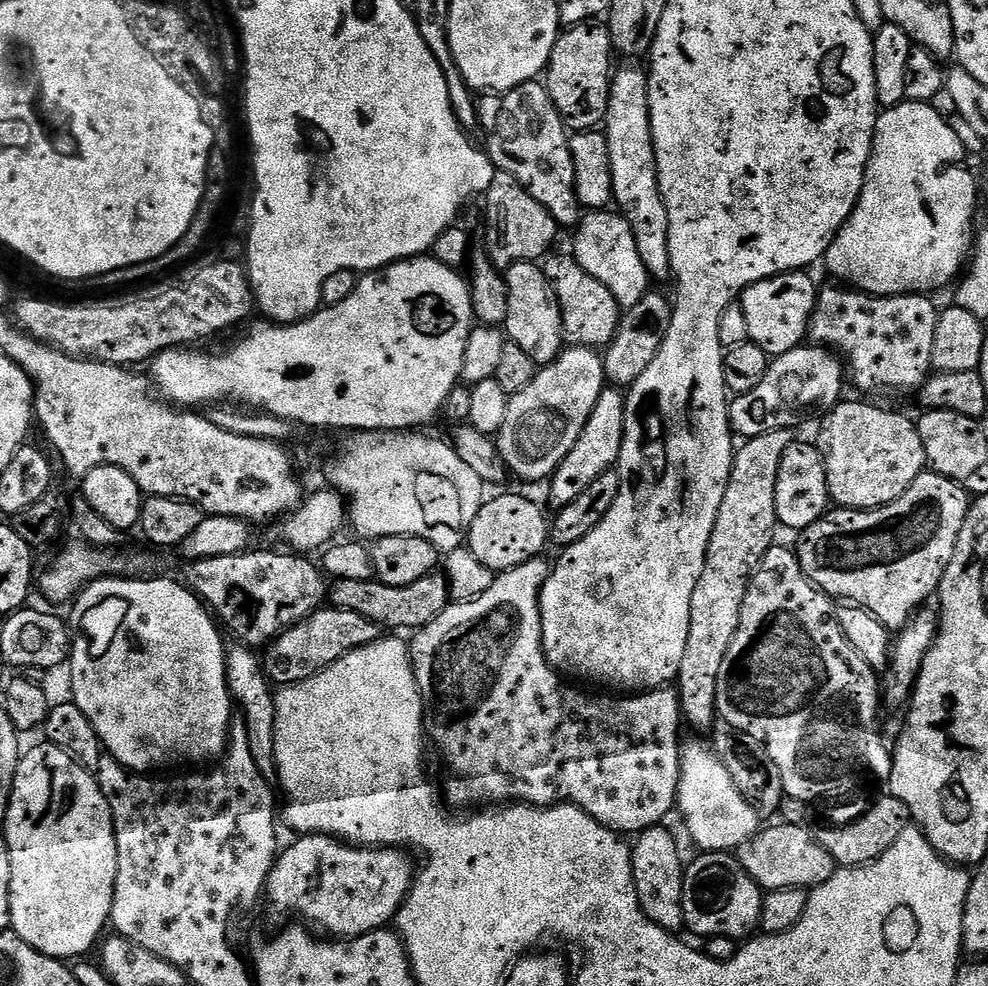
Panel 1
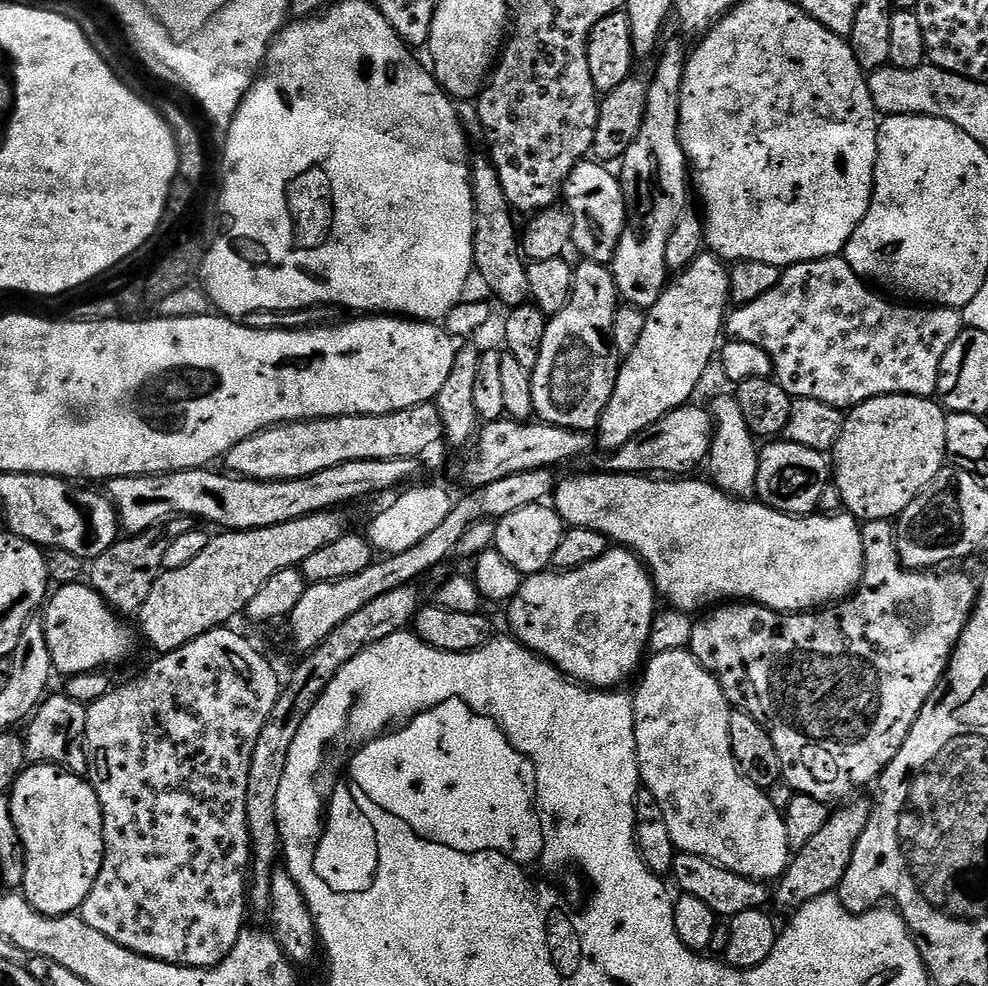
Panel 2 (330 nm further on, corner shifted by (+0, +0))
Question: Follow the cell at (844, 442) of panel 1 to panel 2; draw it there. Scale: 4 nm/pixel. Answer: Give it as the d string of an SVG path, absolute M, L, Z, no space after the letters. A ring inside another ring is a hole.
M879 396L862 402L845 415L842 434L838 434L838 442L830 453L830 464L834 469L834 483L841 491L841 502L846 509L847 515L856 517L857 521L860 522L871 522L873 520L892 522L903 514L906 506L910 506L910 502L914 502L914 498L918 498L918 494L922 494L922 490L926 490L926 486L930 486L930 482L934 482L936 475L946 466L947 455L946 412L935 399L926 396Z

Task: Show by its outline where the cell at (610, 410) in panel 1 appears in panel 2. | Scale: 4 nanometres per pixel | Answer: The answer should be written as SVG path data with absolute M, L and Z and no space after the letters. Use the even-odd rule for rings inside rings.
M705 250L700 255L694 257L685 268L679 269L678 275L680 276L673 279L671 282L664 285L664 293L662 298L658 298L658 302L654 307L647 309L646 312L646 327L642 330L642 338L638 338L638 346L634 346L634 350L629 356L623 357L620 371L616 374L616 385L614 390L610 394L610 402L605 406L604 412L600 416L600 423L598 425L598 444L604 447L605 453L613 452L618 450L622 446L626 446L626 442L630 442L630 438L634 438L642 430L646 430L654 422L658 422L666 414L670 414L676 408L680 408L686 403L689 403L693 399L692 396L696 392L696 387L700 384L700 379L708 372L708 367L713 367L714 357L718 352L718 343L716 339L719 338L720 332L725 331L726 328L726 313L730 308L730 278L728 277L730 268L725 261L721 260L719 256L713 254L711 251Z

